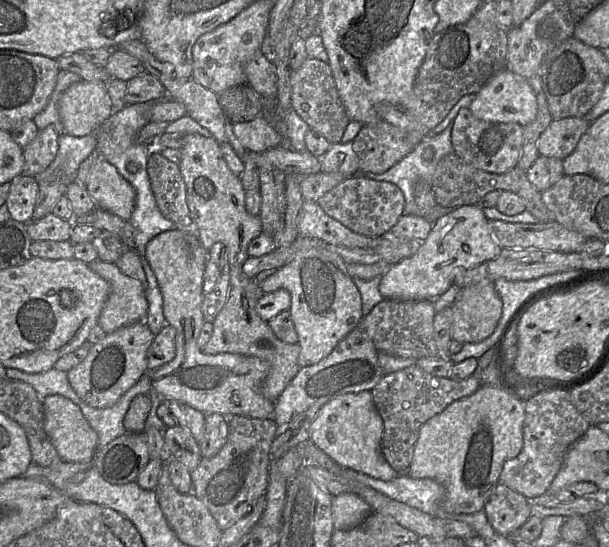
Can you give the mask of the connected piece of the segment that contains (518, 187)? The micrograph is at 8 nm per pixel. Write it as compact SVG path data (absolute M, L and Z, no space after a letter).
M453 151L444 156L437 164L430 187L435 201L446 208L476 205L483 196L494 190L510 191L523 199L526 210L536 217L538 223L555 221L552 212L542 200L541 192L529 182L526 172L517 166L502 174L489 173L467 164Z

